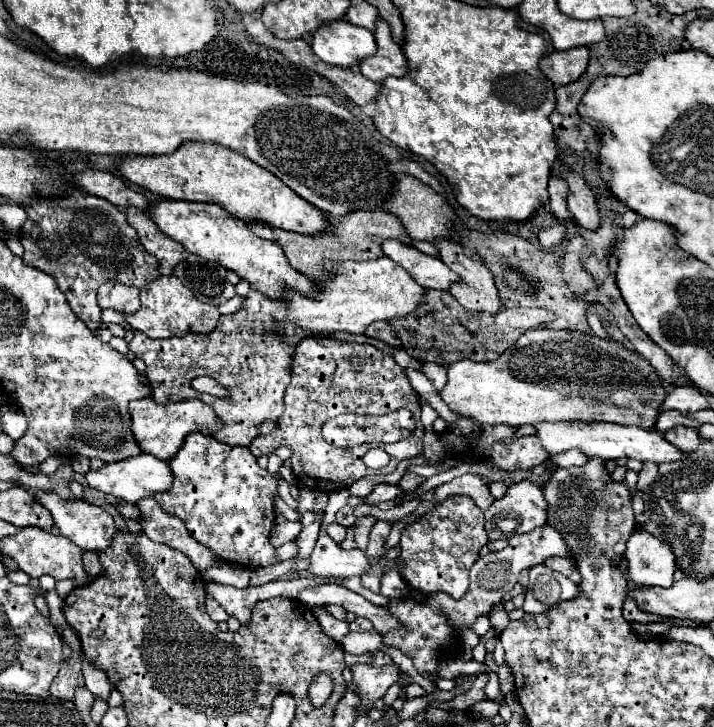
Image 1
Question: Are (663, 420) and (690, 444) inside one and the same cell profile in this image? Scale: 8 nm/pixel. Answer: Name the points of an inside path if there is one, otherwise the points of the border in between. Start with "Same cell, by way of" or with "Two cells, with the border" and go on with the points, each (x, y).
Two cells, with the border (663, 434), (667, 433), (670, 429), (673, 429), (677, 426), (686, 426), (696, 428), (697, 430)

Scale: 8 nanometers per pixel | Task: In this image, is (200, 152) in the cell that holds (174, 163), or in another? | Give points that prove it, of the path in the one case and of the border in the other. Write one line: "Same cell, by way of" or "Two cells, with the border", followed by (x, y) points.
Same cell, by way of (186, 154)

